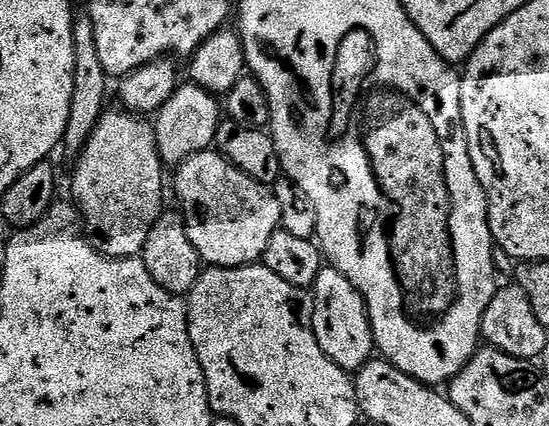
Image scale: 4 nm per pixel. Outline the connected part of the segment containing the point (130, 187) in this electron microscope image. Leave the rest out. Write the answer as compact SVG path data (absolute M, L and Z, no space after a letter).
M107 111L101 122L87 139L85 149L76 158L77 166L73 169L73 194L83 222L83 228L90 244L100 253L108 257L140 257L147 243L147 235L151 235L151 227L161 218L161 192L165 189L165 177L161 174L163 162L159 155L157 136L144 116L124 111Z

